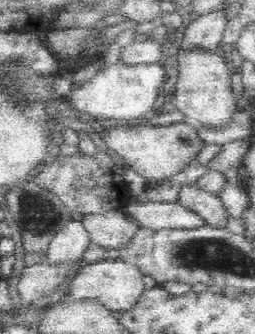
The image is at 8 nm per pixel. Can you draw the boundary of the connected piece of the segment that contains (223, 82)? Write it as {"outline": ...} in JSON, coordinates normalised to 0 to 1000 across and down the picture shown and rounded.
{"outline":[[[706,138],[694,180],[694,251],[678,296],[686,323],[725,341],[737,362],[875,389],[906,371],[906,347],[937,329],[906,269],[906,210],[875,180],[875,150],[796,147],[780,138]]]}

